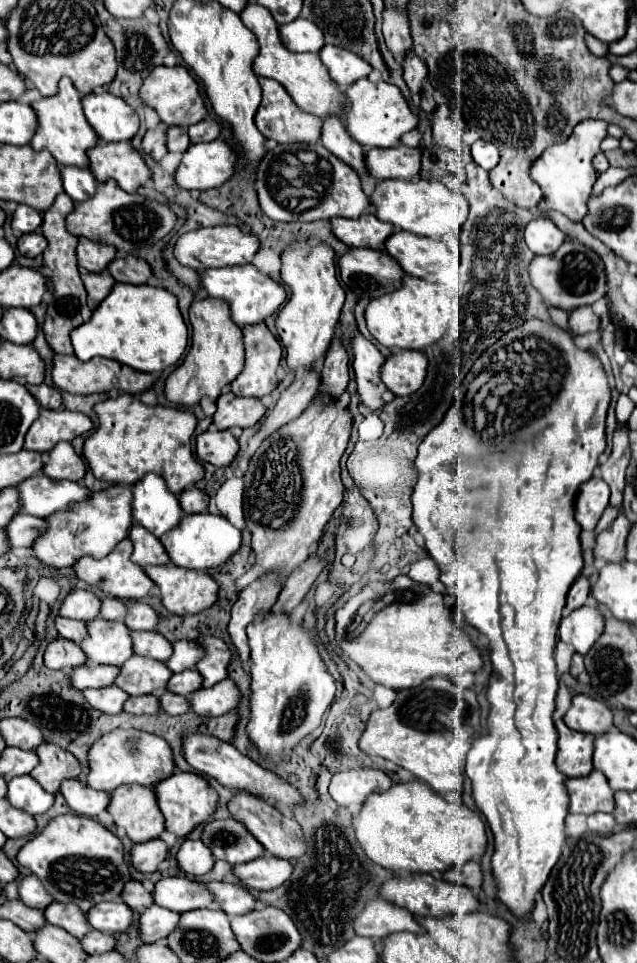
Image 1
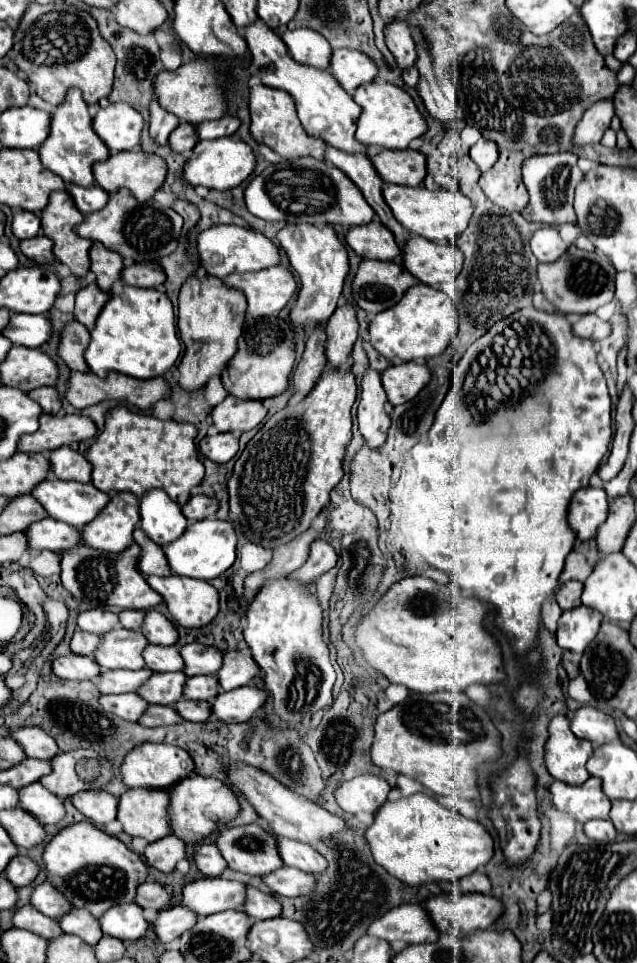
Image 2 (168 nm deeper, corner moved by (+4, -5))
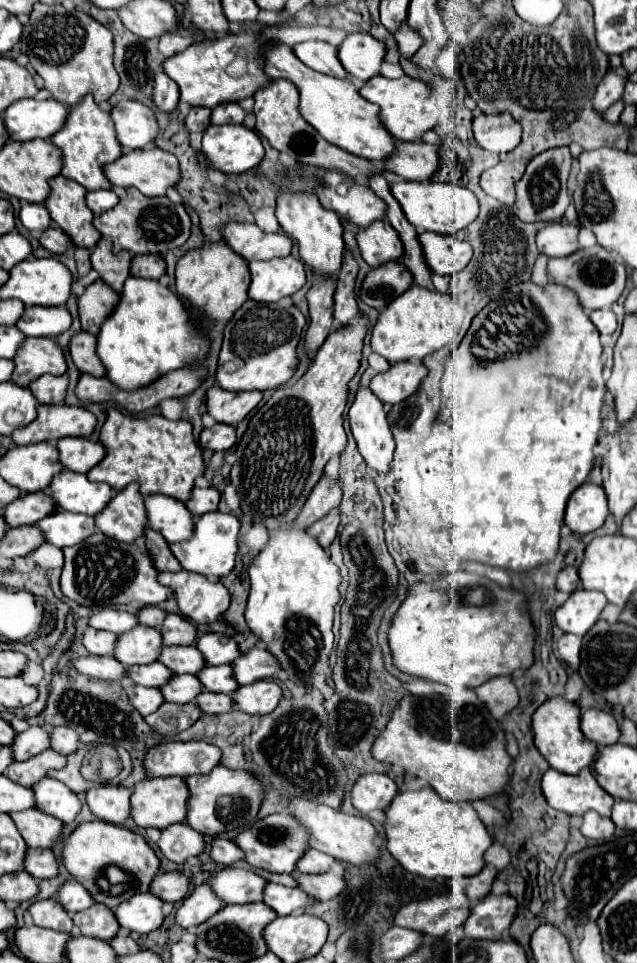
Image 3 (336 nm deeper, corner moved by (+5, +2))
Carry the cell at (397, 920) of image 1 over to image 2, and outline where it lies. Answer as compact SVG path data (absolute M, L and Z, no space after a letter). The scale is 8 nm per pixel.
M401 904L389 910L369 926L367 934L387 942L405 940L407 944L435 942L439 936L437 928L433 928L433 920L429 920L429 912L419 904Z

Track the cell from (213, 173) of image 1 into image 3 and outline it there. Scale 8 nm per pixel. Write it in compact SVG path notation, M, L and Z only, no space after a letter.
M210 125L200 147L210 167L236 175L256 167L264 157L260 137L244 125Z

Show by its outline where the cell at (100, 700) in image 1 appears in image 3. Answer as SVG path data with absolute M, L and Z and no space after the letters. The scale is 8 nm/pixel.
M126 685L126 695L130 697L132 707L134 707L142 717L146 717L148 713L156 711L156 709L164 703L164 699L160 697L160 691L158 691L158 689L152 689L152 687Z

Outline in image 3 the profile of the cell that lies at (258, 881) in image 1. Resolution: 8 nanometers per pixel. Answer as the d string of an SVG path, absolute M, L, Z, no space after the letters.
M294 869L290 873L294 877L294 881L298 883L298 887L308 893L314 899L328 899L328 897L336 897L336 893L340 893L340 889L344 889L344 877L336 875L336 873L318 873L318 875L308 875L308 873L300 873L298 869Z

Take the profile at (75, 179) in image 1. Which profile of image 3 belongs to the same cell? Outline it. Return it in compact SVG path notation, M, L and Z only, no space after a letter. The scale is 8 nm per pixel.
M98 189L98 191L88 191L86 193L86 205L92 209L94 215L100 215L108 209L112 209L118 201L118 195L112 189Z

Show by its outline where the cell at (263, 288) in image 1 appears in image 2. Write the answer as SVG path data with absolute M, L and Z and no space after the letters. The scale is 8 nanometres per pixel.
M273 266L259 272L229 274L223 278L223 282L247 296L247 312L253 318L277 314L297 292L295 276L285 266Z

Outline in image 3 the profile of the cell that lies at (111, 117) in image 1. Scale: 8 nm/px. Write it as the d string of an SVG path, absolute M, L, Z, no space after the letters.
M120 101L110 111L110 117L114 121L116 139L120 141L124 151L142 149L158 135L158 125L152 109L148 109L140 101Z

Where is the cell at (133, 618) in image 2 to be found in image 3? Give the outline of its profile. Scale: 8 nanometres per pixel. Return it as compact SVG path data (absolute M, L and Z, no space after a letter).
M142 607L142 609L136 613L136 617L138 617L138 621L140 621L142 625L156 627L156 625L160 625L160 621L162 621L162 617L164 617L164 611L158 609L158 607Z

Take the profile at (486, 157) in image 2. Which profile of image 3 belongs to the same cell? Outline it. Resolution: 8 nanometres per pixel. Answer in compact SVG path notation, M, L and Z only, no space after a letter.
M508 113L504 115L480 115L474 119L474 139L490 153L508 153L520 143L522 129Z

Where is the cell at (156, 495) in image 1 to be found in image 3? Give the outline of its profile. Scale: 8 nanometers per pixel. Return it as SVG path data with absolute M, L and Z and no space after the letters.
M158 493L158 495L148 495L144 499L144 505L148 515L148 527L158 531L168 543L184 541L192 535L194 517L192 513L188 513L182 501Z

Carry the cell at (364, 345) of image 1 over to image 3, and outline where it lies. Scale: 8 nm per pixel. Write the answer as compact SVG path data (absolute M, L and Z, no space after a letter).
M358 387L354 403L348 411L348 419L352 435L358 443L358 451L362 453L366 465L372 471L386 473L392 463L394 441L386 421L384 405L370 387Z

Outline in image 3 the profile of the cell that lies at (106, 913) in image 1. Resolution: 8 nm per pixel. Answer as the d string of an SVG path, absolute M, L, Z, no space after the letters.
M140 893L120 903L118 909L114 911L114 917L124 929L130 929L136 933L150 933L158 929L164 921L162 901L152 893Z

